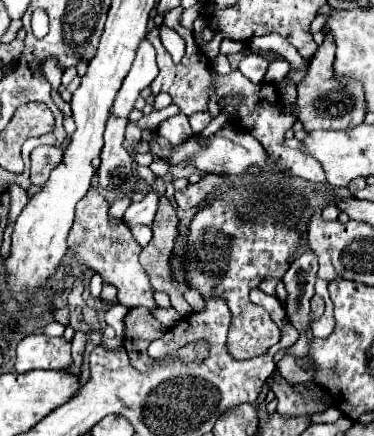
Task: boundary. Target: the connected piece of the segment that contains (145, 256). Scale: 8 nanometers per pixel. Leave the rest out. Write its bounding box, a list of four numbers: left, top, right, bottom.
[140,196,190,318]

